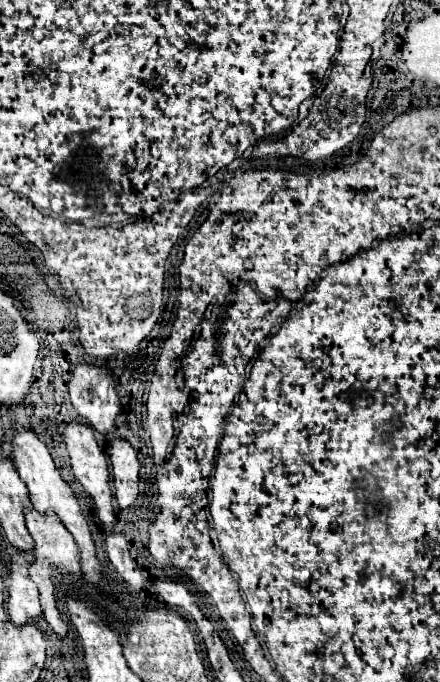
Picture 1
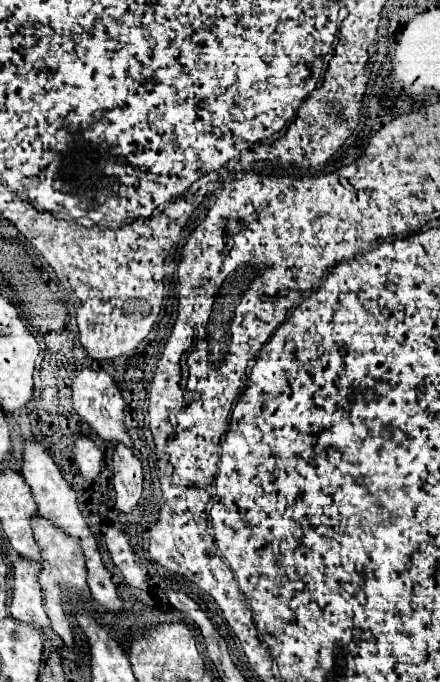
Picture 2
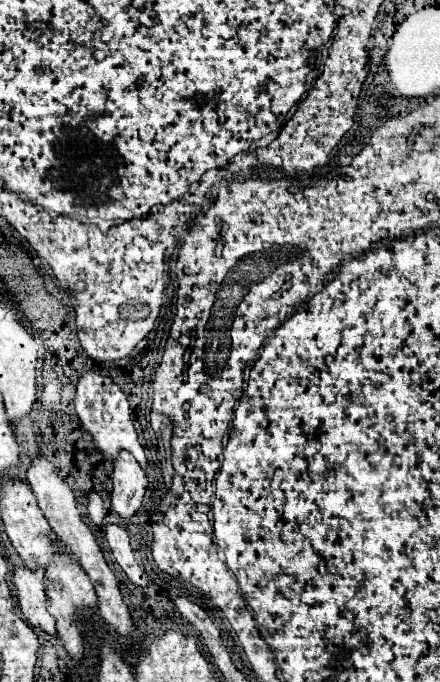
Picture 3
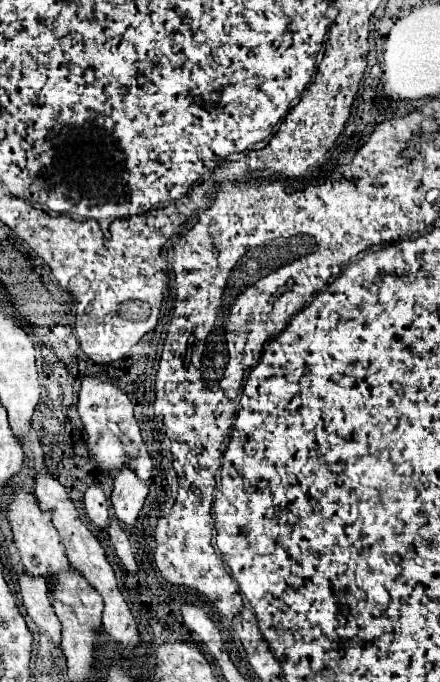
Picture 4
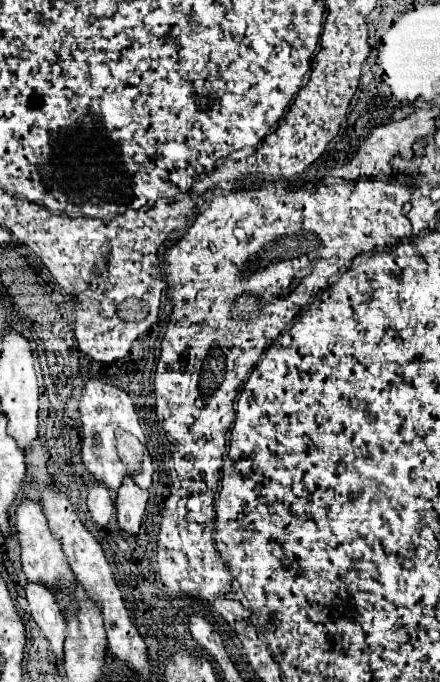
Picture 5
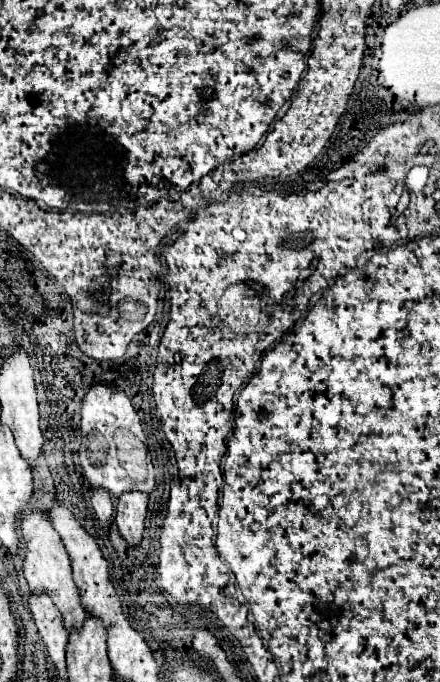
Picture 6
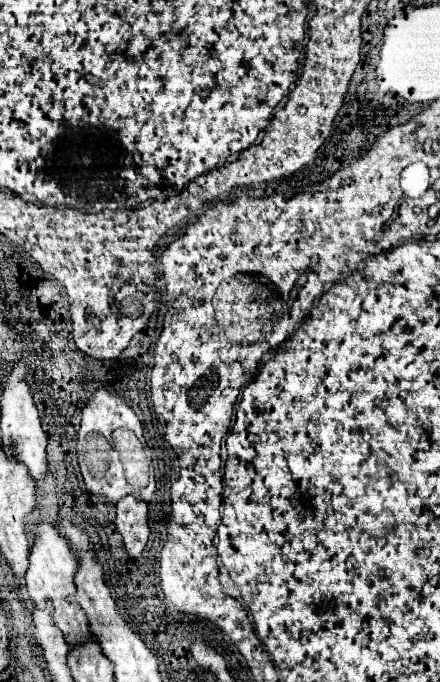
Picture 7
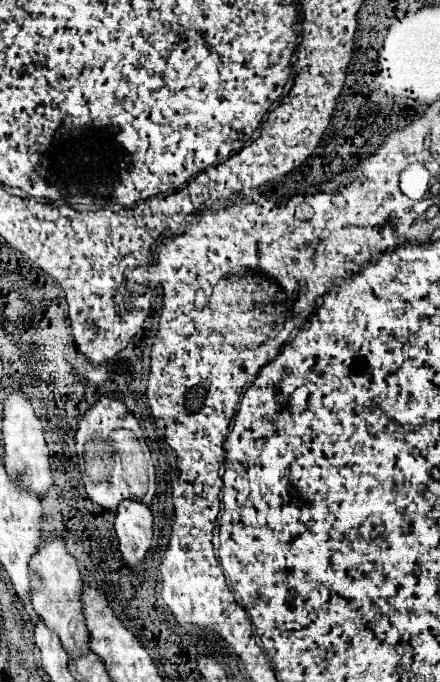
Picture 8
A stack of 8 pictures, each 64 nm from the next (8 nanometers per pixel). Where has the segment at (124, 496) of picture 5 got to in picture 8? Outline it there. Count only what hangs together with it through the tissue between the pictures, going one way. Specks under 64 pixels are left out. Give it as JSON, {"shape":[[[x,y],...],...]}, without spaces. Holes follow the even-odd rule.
{"shape":[[[122,500],[116,514],[120,552],[126,564],[140,564],[152,542],[152,512],[138,500]]]}

